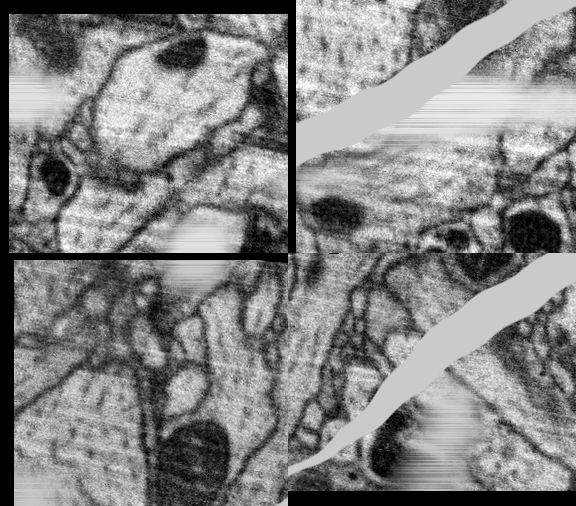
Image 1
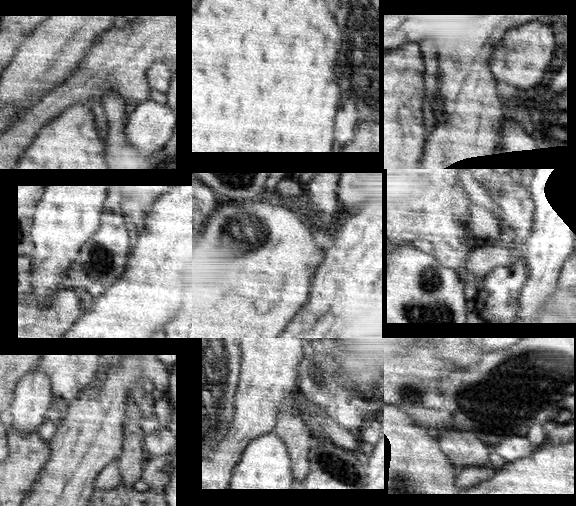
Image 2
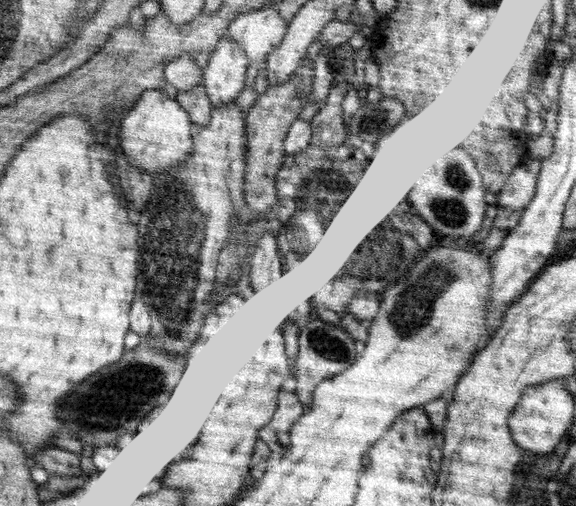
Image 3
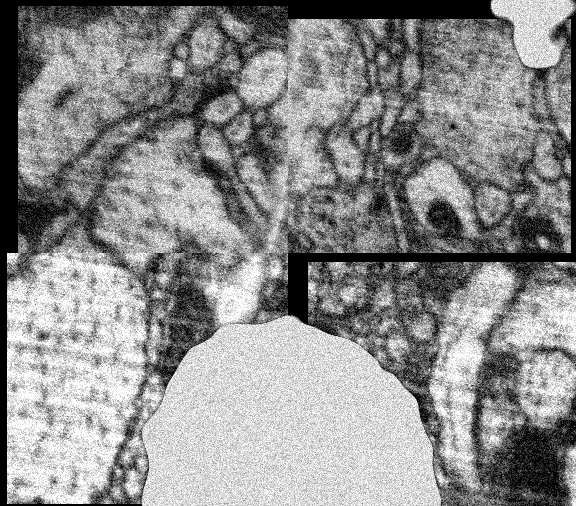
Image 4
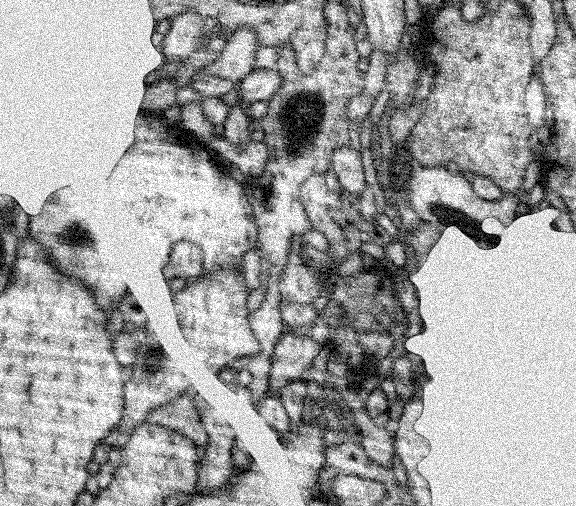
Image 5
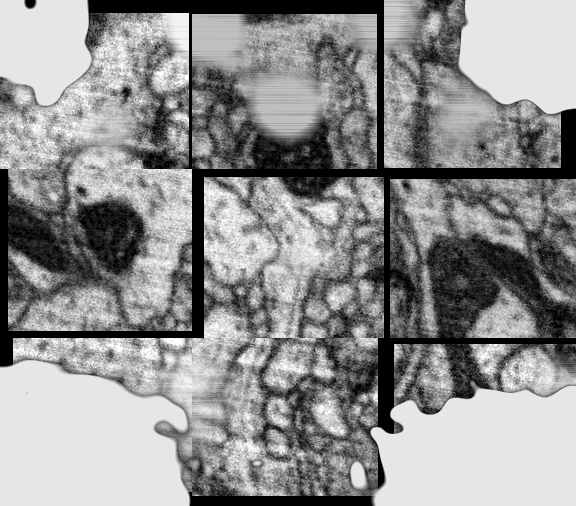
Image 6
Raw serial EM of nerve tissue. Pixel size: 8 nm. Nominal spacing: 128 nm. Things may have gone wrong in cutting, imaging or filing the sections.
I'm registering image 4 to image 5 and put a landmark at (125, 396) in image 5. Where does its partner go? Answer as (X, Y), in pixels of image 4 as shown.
(155, 400)

